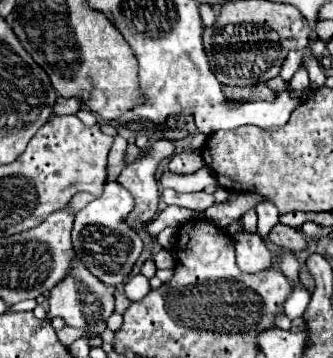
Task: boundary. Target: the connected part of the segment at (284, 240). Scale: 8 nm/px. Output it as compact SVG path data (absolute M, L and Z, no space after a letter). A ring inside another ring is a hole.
M277 224L271 230L269 240L275 242L281 250L289 250L289 252L295 252L295 254L299 254L299 252L303 252L307 248L305 236L299 230L295 230L291 226L283 226L283 224Z

